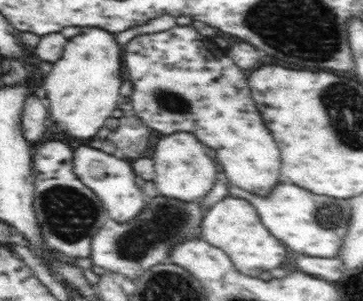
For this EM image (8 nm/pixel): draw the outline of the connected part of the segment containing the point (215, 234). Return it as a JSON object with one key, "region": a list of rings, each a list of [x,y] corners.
{"region":[[[225,196],[205,211],[201,225],[201,238],[207,243],[222,249],[235,264],[235,267],[251,277],[259,277],[263,271],[271,271],[283,265],[287,251],[285,244],[270,235],[254,205],[242,197]]]}

